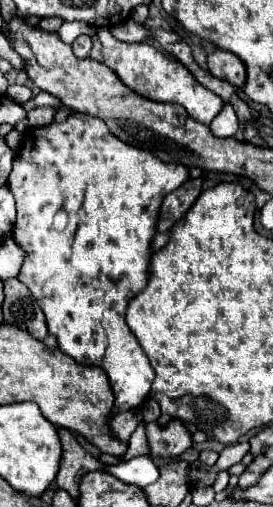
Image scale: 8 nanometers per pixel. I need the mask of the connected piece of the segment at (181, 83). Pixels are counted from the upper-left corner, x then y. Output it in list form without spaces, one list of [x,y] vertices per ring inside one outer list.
[[[97,29],[97,37],[103,43],[103,63],[119,77],[119,81],[123,85],[127,85],[131,91],[151,99],[151,101],[159,101],[159,103],[179,103],[187,109],[187,113],[199,121],[209,125],[217,113],[223,107],[223,99],[219,95],[215,95],[213,91],[209,91],[207,87],[203,87],[189,69],[185,69],[179,61],[159,53],[155,47],[147,45],[147,43],[123,43],[117,41],[109,29]]]

